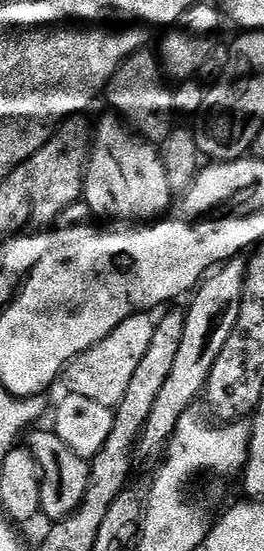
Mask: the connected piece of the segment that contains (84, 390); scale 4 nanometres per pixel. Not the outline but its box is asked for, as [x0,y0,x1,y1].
[62,313,154,408]

